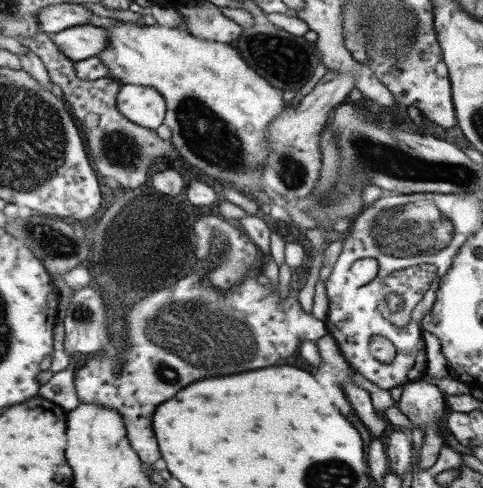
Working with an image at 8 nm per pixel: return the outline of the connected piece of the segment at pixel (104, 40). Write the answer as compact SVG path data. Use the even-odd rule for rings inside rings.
M94 25L71 26L57 33L49 33L57 50L72 61L96 57L108 44L109 34Z

